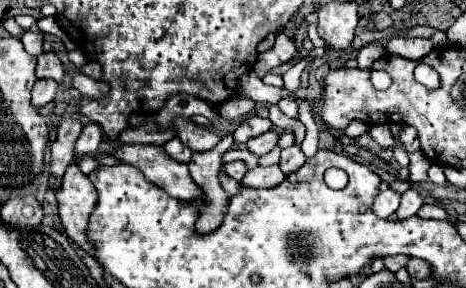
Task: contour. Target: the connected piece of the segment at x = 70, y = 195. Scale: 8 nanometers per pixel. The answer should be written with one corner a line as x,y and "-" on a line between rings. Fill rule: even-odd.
69,165
63,175
61,189
57,191
59,217
67,237
85,249
89,255
95,253
95,245
87,237
89,217
97,205
97,191
89,177
79,171
77,165

